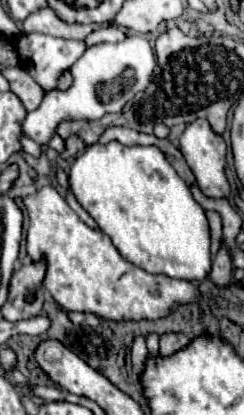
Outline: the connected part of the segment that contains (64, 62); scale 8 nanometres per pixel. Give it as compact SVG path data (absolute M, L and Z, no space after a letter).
M26 34L28 52L22 54L22 66L32 80L44 90L56 90L58 78L72 68L72 64L84 54L86 46L78 40L56 38L48 34Z

